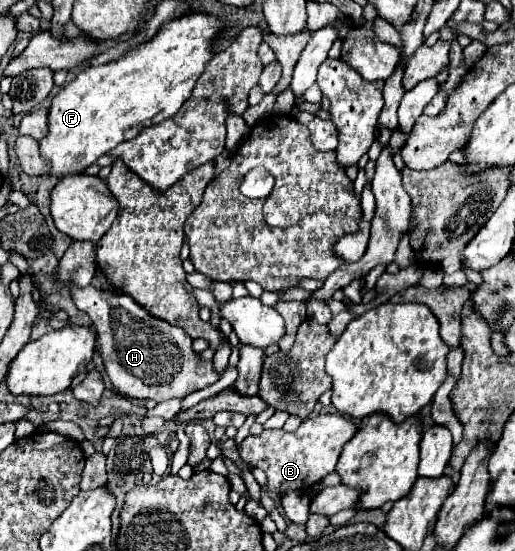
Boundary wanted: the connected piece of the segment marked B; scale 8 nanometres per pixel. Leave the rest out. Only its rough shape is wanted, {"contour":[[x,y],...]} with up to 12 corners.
{"contour":[[342,414],[238,444],[270,492],[308,490],[334,472],[356,426]]}

